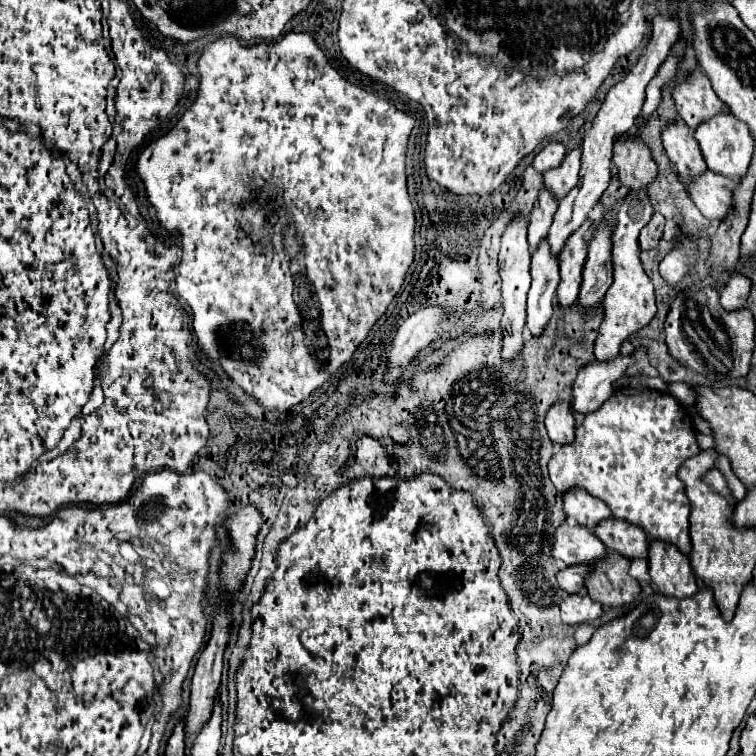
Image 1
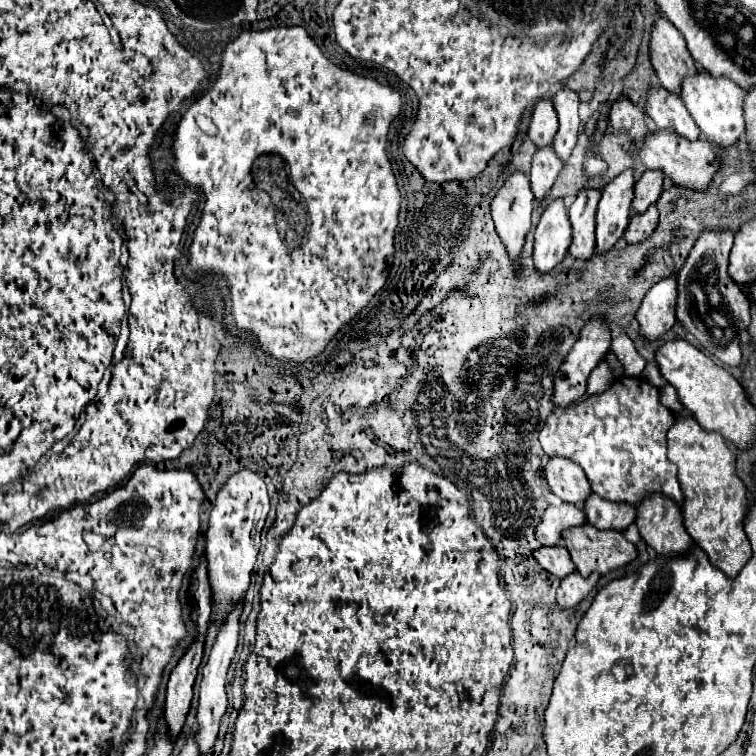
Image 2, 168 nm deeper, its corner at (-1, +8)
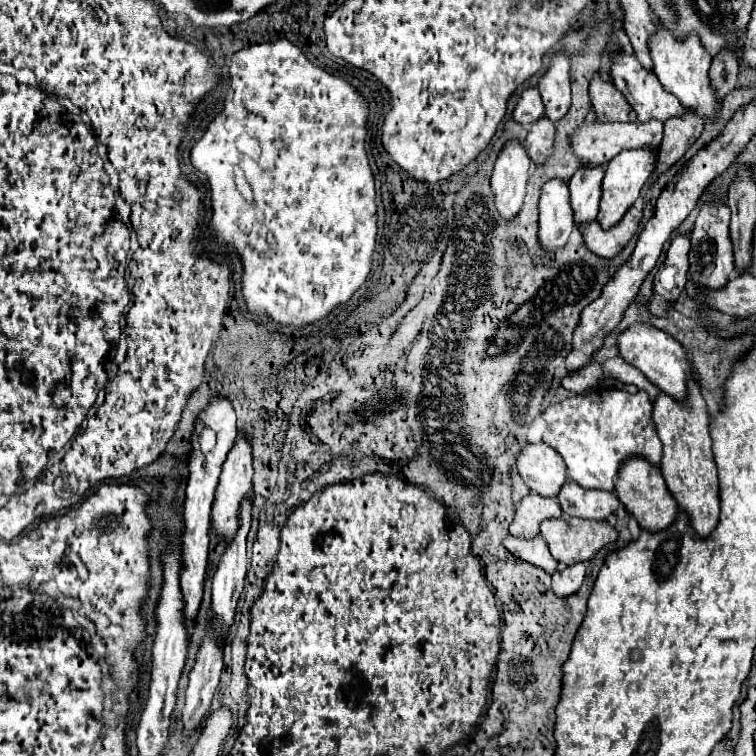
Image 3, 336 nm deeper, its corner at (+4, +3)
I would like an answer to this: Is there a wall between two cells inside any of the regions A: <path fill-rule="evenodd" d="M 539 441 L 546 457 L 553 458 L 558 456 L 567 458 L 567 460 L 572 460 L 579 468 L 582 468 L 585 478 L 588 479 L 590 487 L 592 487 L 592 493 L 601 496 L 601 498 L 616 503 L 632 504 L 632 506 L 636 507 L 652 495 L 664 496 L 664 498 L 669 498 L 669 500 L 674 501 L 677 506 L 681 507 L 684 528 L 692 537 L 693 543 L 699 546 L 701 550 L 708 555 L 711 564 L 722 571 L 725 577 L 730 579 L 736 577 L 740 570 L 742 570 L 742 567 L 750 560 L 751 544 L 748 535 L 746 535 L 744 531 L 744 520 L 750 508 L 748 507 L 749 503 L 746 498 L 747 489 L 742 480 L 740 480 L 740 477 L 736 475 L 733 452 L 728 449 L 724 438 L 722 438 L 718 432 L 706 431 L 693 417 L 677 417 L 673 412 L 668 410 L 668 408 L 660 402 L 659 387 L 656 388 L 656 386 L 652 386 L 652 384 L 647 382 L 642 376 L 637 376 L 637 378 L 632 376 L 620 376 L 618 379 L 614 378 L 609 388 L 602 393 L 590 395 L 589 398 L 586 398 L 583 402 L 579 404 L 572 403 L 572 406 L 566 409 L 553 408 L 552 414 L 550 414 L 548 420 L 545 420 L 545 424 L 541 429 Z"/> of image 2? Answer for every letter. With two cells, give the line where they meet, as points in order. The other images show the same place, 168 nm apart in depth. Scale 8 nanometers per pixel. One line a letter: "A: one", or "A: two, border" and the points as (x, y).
A: two, border (676, 416), (666, 434), (666, 455), (676, 467), (679, 488), (683, 493), (681, 507)

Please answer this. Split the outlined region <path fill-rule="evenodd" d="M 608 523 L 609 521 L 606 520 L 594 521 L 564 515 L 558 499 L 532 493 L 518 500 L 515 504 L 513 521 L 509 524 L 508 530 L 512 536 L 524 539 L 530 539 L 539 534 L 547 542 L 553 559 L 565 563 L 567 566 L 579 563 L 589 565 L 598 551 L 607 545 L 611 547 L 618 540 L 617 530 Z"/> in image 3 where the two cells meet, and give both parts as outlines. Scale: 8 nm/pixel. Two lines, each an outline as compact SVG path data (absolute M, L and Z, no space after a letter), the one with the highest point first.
M528 494L515 504L513 521L509 524L509 534L530 539L539 534L541 521L562 514L558 499Z
M561 514L559 517L551 517L541 521L539 525L539 536L547 542L549 551L553 559L565 563L565 565L575 565L586 563L589 565L591 559L596 556L598 551L606 547L611 547L617 542L617 530L609 521L594 521L580 517L571 517Z

